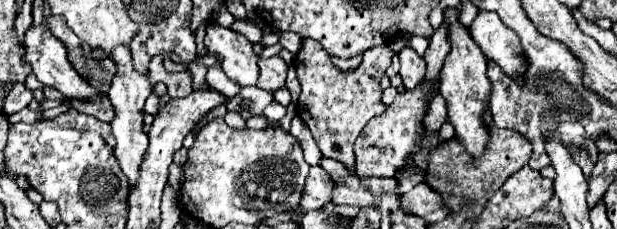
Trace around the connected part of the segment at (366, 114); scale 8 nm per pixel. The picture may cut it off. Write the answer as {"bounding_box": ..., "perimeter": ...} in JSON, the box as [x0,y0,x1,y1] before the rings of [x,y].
{"bounding_box":[295,40,393,172],"perimeter":[[[303,40],[303,46],[295,56],[297,80],[301,84],[297,114],[309,126],[321,154],[341,162],[349,172],[351,168],[355,168],[353,144],[359,132],[371,118],[379,116],[385,110],[385,104],[381,102],[379,80],[391,66],[391,58],[393,50],[387,44],[369,48],[363,54],[363,62],[359,64],[359,68],[349,74],[331,64],[327,52],[323,52],[323,46],[317,40]]]}

